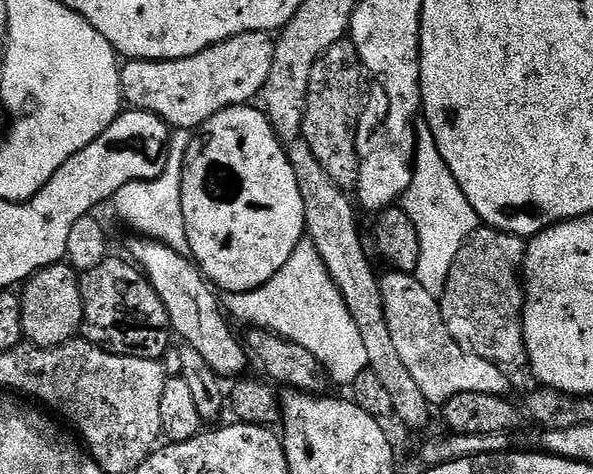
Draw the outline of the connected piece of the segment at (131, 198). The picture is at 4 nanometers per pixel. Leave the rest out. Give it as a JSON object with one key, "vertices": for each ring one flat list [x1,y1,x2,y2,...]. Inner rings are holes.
{"vertices":[[172,132,171,150,165,163,165,171,161,171,161,175,157,175,157,179,152,181,134,181,121,187,121,191,117,191,113,198,116,215,135,232,132,234,149,241,159,241,181,254,188,252,185,215,181,211,181,183,188,141,186,132]]}

